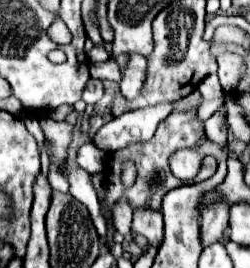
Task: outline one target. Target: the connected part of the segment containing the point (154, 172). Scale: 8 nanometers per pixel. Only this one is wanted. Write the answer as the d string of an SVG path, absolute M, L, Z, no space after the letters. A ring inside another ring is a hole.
M171 113L165 121L159 123L157 131L155 131L155 137L149 139L149 141L143 141L143 143L131 143L129 147L121 149L119 155L117 153L111 153L111 159L109 159L109 191L105 193L105 199L103 199L103 205L101 205L101 215L105 217L107 221L107 241L111 243L113 241L113 235L115 235L115 225L113 225L113 207L115 203L125 197L131 205L131 209L153 209L153 211L159 211L161 209L161 201L163 197L175 189L175 187L181 187L183 181L179 181L171 169L169 169L169 155L175 151L175 149L181 149L181 147L193 147L199 143L199 139L203 137L203 123L197 119L195 113ZM121 157L131 157L137 161L137 169L139 169L139 177L137 177L137 183L131 187L131 189L123 189L121 183L119 183L119 161Z

